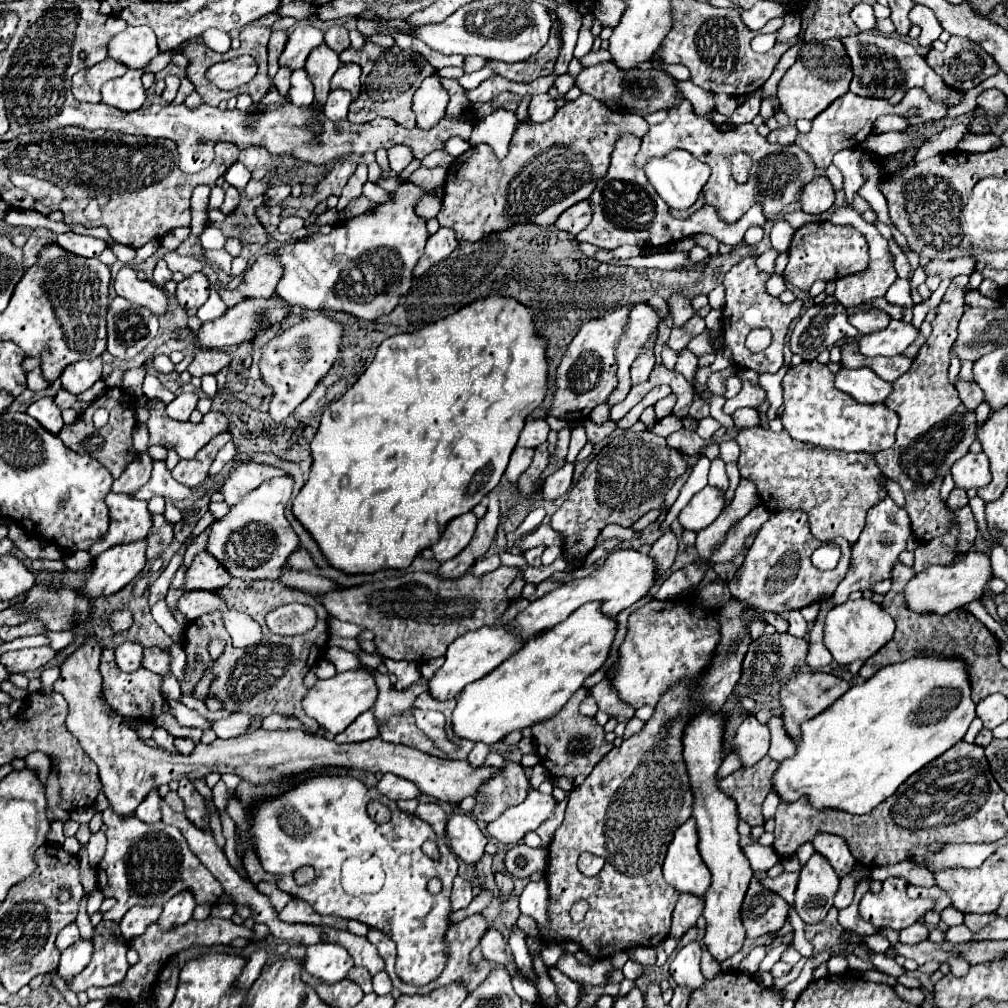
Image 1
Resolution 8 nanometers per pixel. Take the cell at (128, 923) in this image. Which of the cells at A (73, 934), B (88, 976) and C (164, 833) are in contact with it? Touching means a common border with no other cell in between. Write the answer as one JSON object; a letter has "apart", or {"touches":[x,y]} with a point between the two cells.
{"A":"apart","B":{"touches":[120,935]},"C":{"touches":[139,905]}}

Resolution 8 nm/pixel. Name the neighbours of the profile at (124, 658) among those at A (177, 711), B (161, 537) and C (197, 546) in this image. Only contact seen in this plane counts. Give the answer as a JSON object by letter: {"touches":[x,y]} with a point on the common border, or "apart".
{"A":"apart","B":"apart","C":"apart"}

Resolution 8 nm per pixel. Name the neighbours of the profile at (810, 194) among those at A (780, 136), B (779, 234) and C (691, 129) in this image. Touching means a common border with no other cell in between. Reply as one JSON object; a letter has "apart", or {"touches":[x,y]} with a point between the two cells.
{"A":"apart","B":"apart","C":{"touches":[805,186]}}

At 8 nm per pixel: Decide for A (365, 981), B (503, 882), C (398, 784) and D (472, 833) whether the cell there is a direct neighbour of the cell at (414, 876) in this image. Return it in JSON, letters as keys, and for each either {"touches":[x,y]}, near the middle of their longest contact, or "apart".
{"A":"apart","B":"apart","C":{"touches":[385,795]},"D":{"touches":[452,851]}}

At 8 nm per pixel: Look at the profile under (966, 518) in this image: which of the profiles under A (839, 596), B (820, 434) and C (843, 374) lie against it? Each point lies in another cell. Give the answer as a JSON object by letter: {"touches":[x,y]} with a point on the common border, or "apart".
{"A":{"touches":[908,518]},"B":{"touches":[896,429]},"C":{"touches":[889,392]}}

